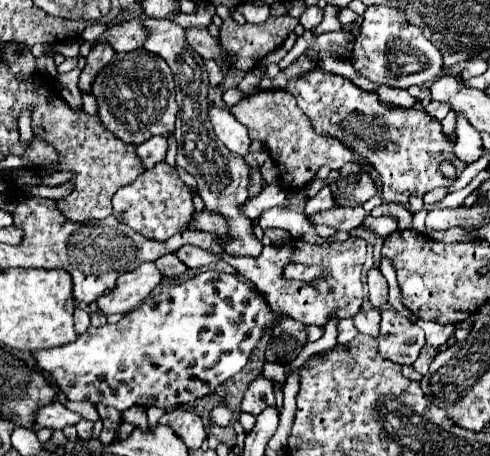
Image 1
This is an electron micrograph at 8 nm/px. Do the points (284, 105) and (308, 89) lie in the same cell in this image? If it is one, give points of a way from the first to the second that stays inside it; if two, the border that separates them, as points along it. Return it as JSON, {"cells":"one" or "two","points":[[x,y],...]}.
{"cells":"two","points":[[285,90],[292,94],[293,98],[296,98],[301,112],[308,116],[312,127],[319,134],[340,139],[344,145],[352,149],[353,155]]}

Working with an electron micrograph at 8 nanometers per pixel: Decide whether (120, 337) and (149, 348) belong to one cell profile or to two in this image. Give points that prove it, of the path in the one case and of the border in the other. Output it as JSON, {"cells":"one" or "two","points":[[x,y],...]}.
{"cells":"one","points":[[133,345]]}

